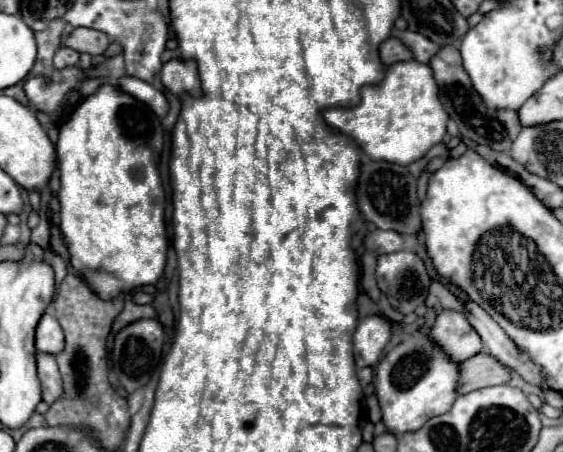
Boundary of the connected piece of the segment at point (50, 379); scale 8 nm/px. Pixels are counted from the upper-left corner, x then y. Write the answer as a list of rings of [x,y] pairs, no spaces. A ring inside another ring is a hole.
[[[37,353],[37,373],[43,385],[43,401],[47,405],[63,397],[63,381],[61,381],[61,373],[53,355]]]

